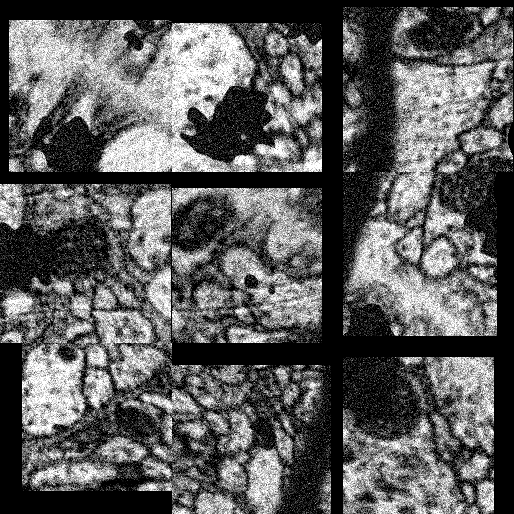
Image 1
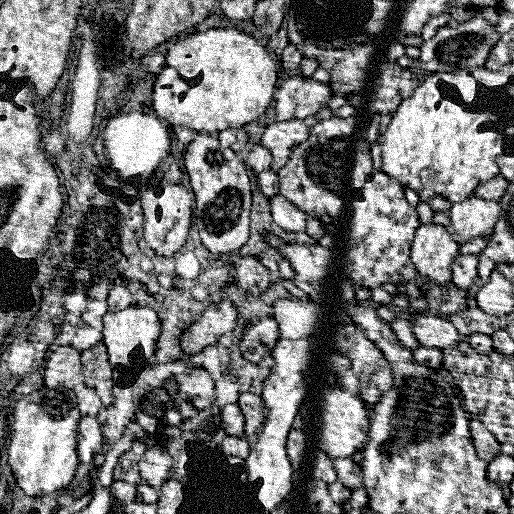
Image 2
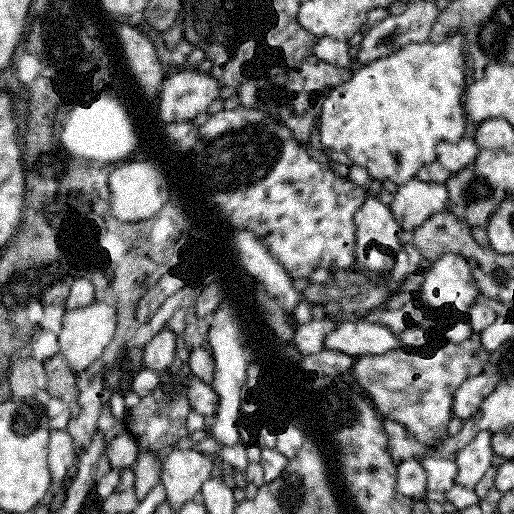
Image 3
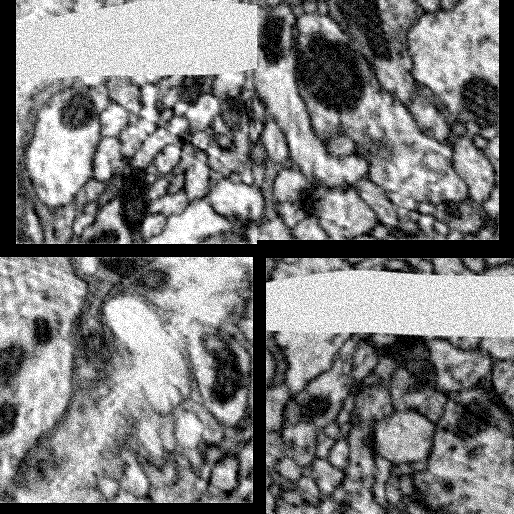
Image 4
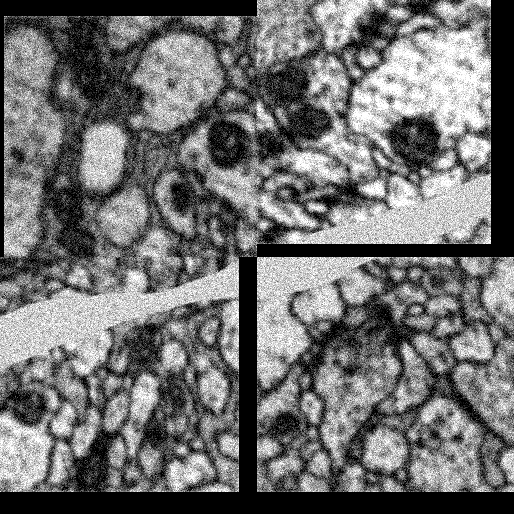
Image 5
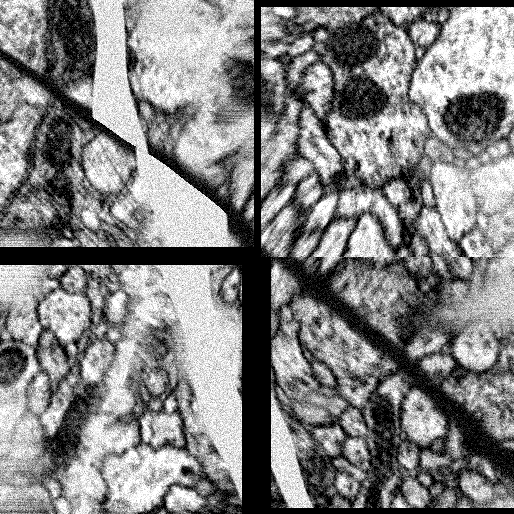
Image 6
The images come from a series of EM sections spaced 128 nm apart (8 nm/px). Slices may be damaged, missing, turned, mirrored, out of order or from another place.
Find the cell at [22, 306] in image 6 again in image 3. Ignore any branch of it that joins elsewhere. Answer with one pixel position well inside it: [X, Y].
[29, 377]

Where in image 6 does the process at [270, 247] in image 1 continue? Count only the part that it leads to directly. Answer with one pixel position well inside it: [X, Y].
[275, 205]

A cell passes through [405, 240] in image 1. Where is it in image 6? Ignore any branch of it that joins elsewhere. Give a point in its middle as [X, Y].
[476, 249]

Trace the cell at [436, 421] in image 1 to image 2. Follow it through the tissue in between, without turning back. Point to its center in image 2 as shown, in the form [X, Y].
[488, 448]

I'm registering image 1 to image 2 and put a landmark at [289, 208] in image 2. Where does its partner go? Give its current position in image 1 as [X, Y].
[281, 246]

